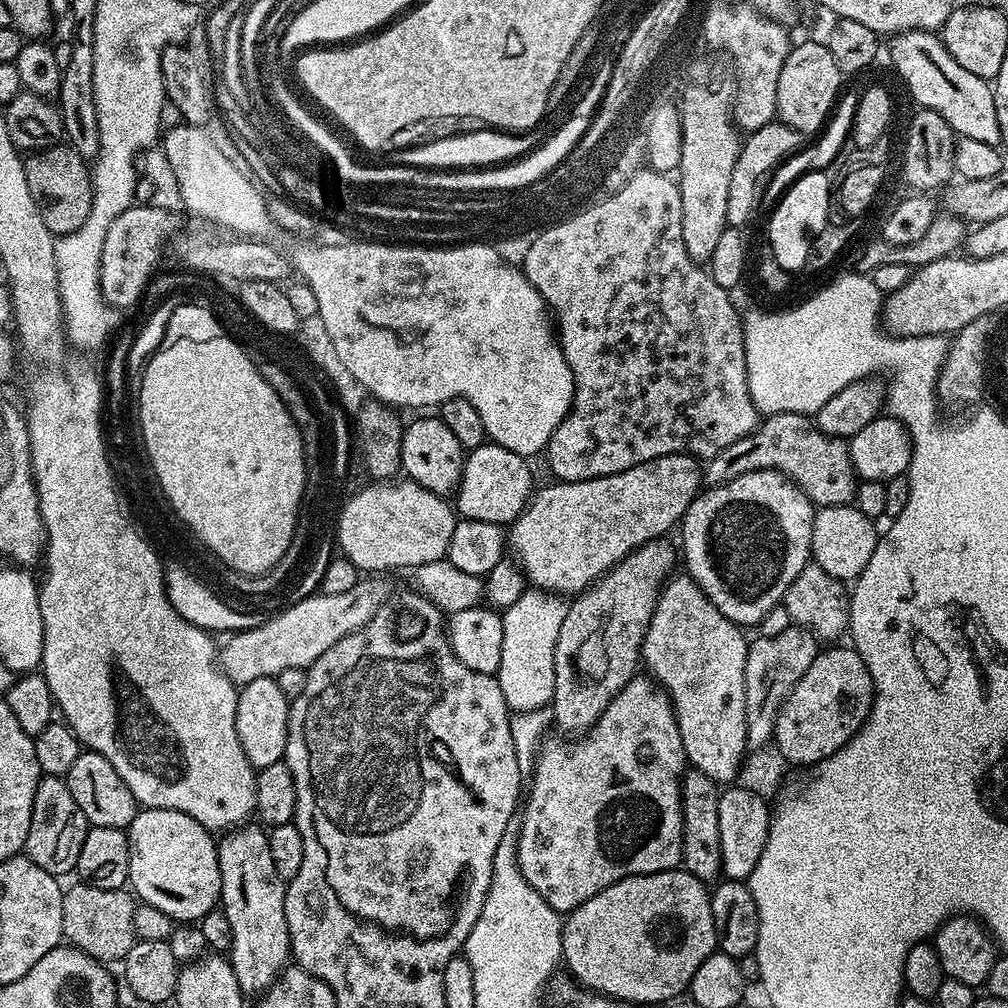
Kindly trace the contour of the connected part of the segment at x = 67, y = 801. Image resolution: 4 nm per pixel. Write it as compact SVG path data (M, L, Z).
M41 775L38 790L34 794L34 810L30 814L30 830L24 843L28 859L42 866L46 874L64 878L67 872L71 873L76 867L89 827L86 814L78 810L78 802L74 802L74 794L70 794L67 779Z

